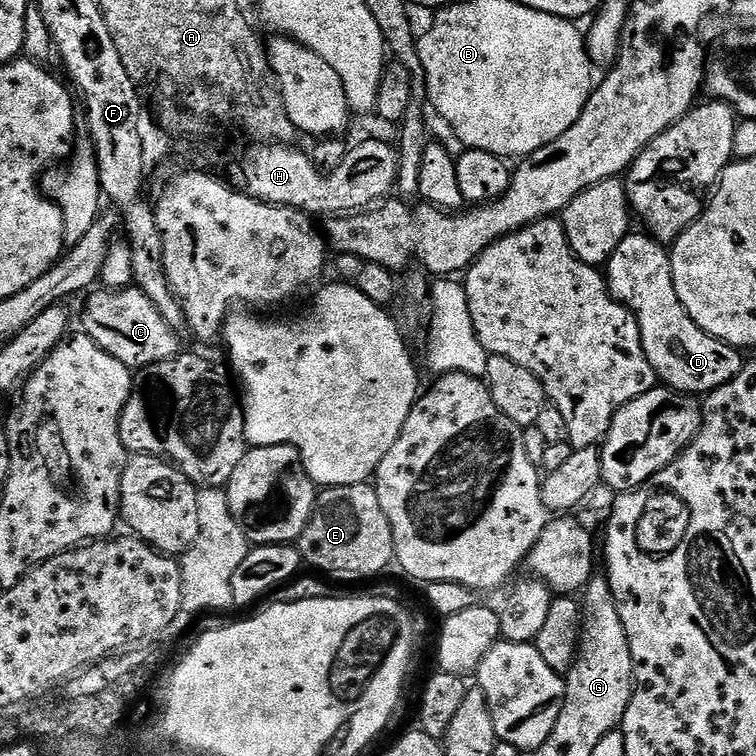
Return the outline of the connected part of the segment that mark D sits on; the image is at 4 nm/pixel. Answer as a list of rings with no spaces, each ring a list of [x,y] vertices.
[[[643,231],[635,232],[624,236],[622,242],[618,242],[614,254],[606,265],[606,279],[608,288],[612,291],[612,297],[618,303],[626,305],[636,316],[644,353],[661,385],[680,393],[710,393],[739,374],[742,367],[741,353],[725,340],[714,338],[706,330],[702,330],[702,326],[698,326],[698,322],[690,318],[686,306],[682,306],[678,298],[678,290],[674,290],[672,258],[669,249],[650,234],[645,234]]]

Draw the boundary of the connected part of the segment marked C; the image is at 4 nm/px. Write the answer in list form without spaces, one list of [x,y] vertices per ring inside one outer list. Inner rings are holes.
[[[129,286],[99,291],[93,291],[84,304],[83,331],[98,342],[106,354],[118,358],[118,362],[133,370],[144,370],[149,364],[166,362],[178,355],[181,337],[168,325],[166,318],[158,314],[158,306],[146,298],[141,288]]]

